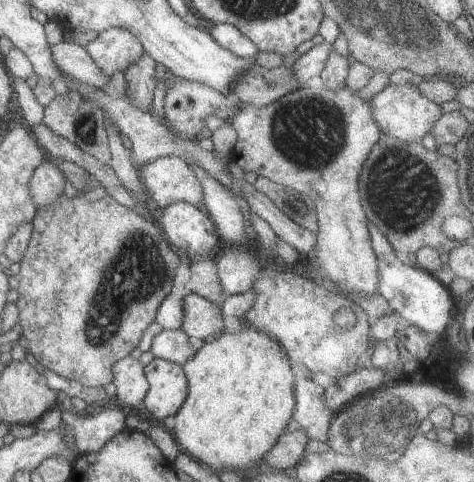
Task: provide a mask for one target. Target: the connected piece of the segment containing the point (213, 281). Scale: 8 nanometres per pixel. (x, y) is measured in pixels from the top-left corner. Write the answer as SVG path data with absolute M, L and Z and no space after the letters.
M194 259L189 266L190 280L185 285L188 292L199 294L210 302L221 305L226 298L217 273L214 259Z

